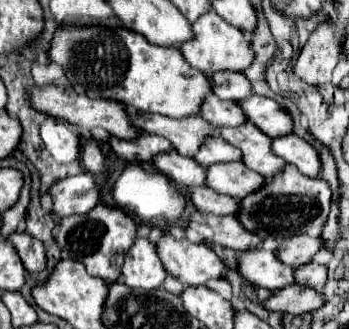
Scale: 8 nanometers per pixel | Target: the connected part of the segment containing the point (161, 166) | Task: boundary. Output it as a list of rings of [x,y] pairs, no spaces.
[[[172,150],[170,154],[158,154],[154,158],[154,166],[170,180],[174,180],[178,186],[184,186],[184,188],[206,186],[204,166],[198,166],[194,158],[186,158],[176,150]]]

